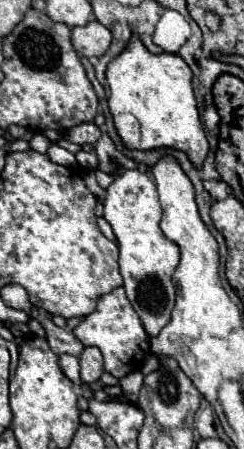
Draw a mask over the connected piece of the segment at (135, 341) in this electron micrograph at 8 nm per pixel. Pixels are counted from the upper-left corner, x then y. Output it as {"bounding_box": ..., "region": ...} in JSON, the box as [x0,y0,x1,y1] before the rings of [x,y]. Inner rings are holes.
{"bounding_box":[73,286,149,380],"region":[[[119,286],[113,292],[101,296],[99,302],[97,302],[95,312],[91,312],[85,318],[81,318],[81,322],[73,330],[73,334],[83,342],[85,347],[97,346],[103,352],[105,370],[111,376],[119,378],[119,380],[123,376],[127,376],[129,372],[137,370],[141,360],[145,360],[147,354],[149,354],[149,336],[143,330],[143,324],[141,324],[139,316],[131,308],[123,286]]]}

